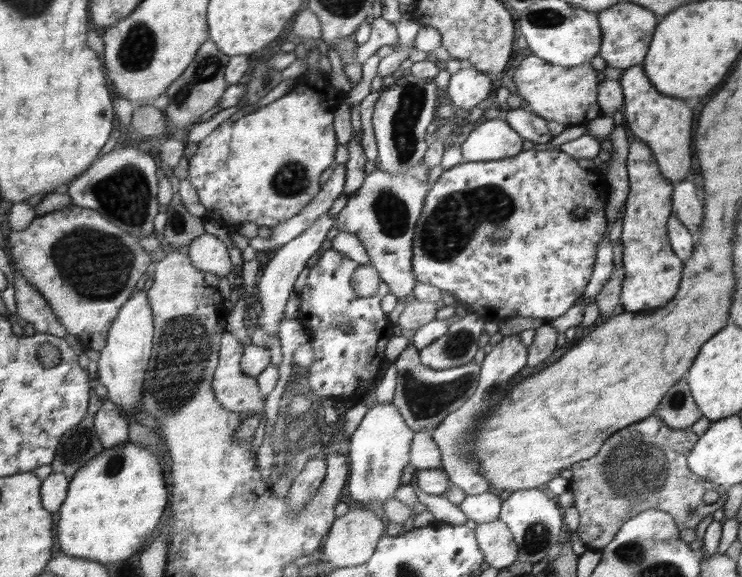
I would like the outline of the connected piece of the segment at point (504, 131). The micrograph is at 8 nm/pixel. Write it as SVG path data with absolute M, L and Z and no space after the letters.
M506 118L483 119L461 144L462 162L495 161L522 153L522 136Z

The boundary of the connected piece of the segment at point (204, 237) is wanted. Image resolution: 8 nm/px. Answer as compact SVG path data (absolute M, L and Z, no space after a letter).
M206 232L195 238L188 246L188 256L191 258L191 263L199 270L204 273L214 273L219 280L226 277L232 268L226 246L215 235Z

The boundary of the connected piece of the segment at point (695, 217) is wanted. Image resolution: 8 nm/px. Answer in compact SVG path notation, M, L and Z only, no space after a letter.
M689 179L676 183L674 210L680 222L690 230L697 243L704 210L702 210L702 202L698 200L696 186Z

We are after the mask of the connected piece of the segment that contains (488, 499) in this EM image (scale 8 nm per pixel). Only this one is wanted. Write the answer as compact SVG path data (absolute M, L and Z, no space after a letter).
M488 490L476 496L465 496L459 504L460 510L467 518L474 520L478 525L495 522L502 512L503 500L494 490Z

